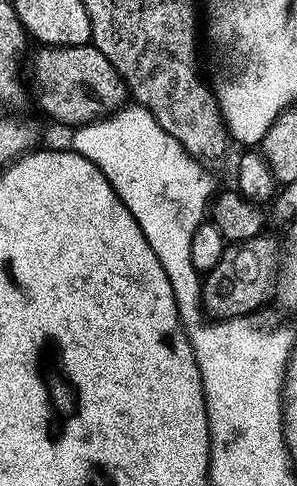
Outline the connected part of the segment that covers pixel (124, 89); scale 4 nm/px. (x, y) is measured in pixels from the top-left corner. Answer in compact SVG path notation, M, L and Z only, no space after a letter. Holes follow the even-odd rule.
M88 43L73 47L44 45L39 50L32 59L32 79L40 94L40 107L48 111L50 118L60 123L83 125L97 112L111 113L125 106L129 98L128 87L114 65L110 65L110 61L106 61L96 47ZM96 107L100 111L96 111Z

